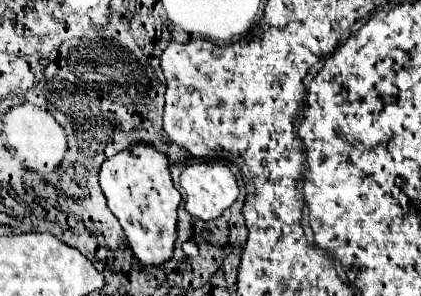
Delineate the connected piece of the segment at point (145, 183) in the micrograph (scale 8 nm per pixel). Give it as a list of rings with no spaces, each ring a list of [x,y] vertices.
[[[137,141],[133,147],[109,157],[99,171],[99,185],[107,197],[111,213],[119,219],[135,257],[143,265],[161,265],[171,259],[175,243],[179,191],[173,187],[169,173],[169,157],[151,143]]]

